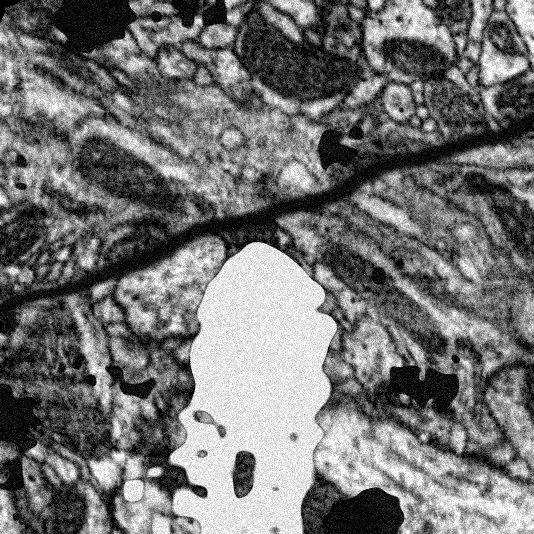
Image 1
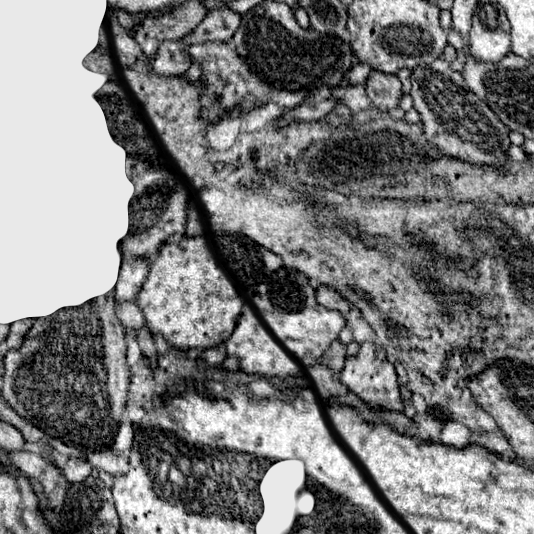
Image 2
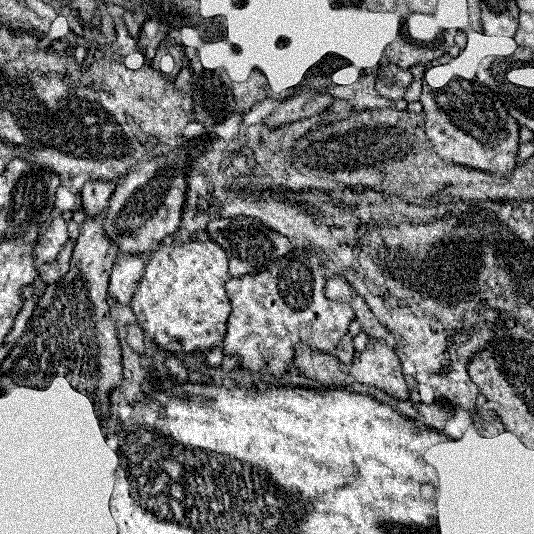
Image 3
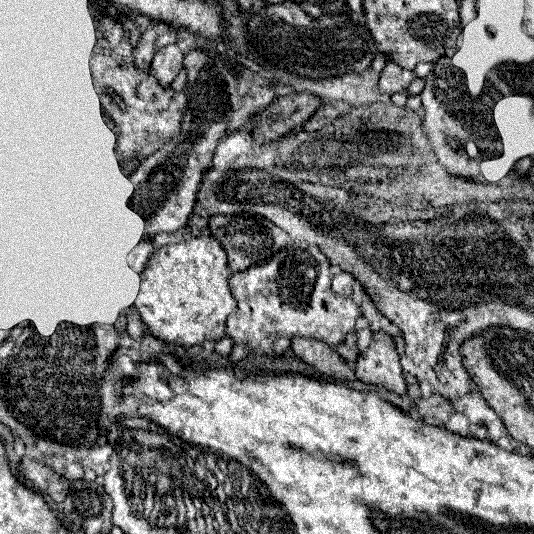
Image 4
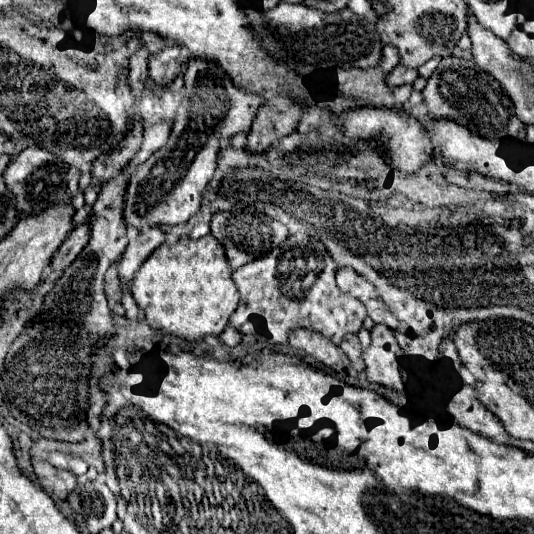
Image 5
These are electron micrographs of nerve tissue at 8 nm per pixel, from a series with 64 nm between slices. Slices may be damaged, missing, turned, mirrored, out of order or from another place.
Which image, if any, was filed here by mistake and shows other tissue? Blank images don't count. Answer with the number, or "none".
none

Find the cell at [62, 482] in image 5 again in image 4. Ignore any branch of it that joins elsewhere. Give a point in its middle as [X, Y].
[44, 478]

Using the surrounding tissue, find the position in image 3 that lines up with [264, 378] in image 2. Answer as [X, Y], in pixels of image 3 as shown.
[252, 387]

